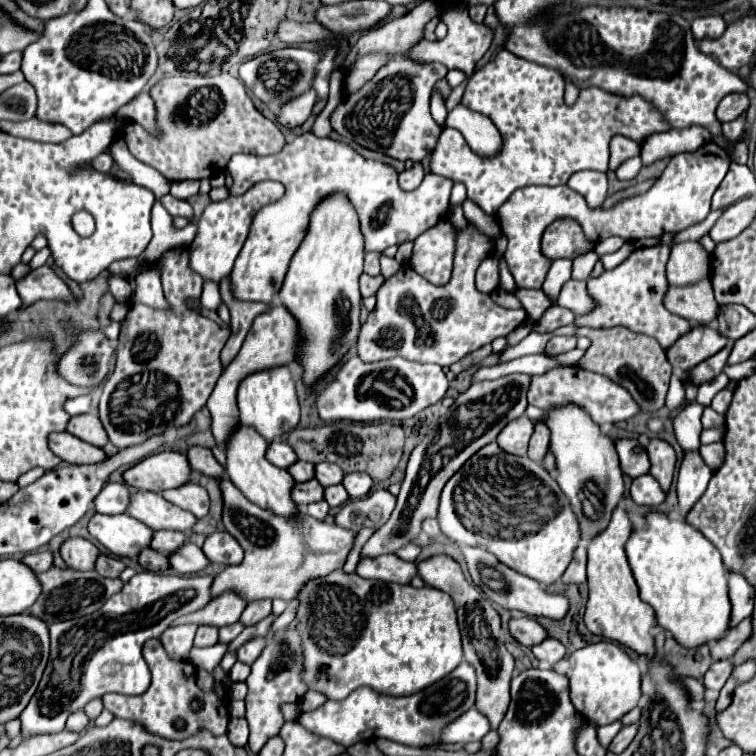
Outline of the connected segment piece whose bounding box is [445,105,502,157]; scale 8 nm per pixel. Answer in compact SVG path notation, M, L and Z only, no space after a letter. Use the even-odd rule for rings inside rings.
M462 105L448 113L446 127L458 129L464 135L470 149L480 157L496 157L502 149L502 137L496 125L488 117L474 113Z

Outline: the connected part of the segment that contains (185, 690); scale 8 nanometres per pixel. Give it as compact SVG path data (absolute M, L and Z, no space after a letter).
M150 639L144 645L142 655L152 673L152 683L150 683L148 691L144 691L142 695L134 695L134 697L108 693L102 697L104 709L108 709L114 717L128 719L128 721L142 725L152 735L160 735L160 737L168 737L168 739L186 739L190 735L196 735L196 731L200 731L200 729L208 729L212 735L226 733L228 721L230 721L228 707L224 701L220 701L214 695L214 691L204 693L198 689L198 685L192 677L194 667L190 661L172 661L166 655L162 643L158 639Z

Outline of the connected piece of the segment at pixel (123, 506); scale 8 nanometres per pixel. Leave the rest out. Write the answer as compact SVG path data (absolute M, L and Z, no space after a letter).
M108 483L94 499L94 509L104 515L126 513L130 501L130 489L124 483Z

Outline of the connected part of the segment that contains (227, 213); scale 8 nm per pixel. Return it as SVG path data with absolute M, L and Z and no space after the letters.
M260 181L254 187L250 187L244 195L240 197L228 197L224 201L212 201L206 205L204 213L198 219L198 231L196 237L190 245L190 269L202 275L204 281L214 281L220 283L226 279L232 271L232 265L248 237L252 217L262 209L264 205L278 201L284 195L284 185L278 181Z

